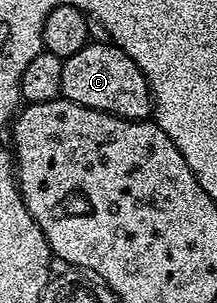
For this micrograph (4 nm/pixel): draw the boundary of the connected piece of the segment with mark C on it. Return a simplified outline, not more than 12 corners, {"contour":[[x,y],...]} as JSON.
{"contour":[[113,43],[62,61],[61,98],[149,120],[150,86]]}

